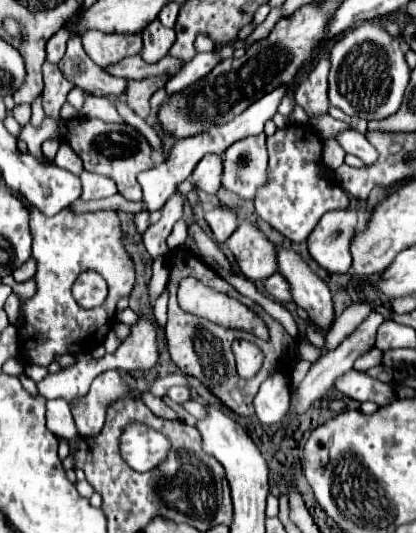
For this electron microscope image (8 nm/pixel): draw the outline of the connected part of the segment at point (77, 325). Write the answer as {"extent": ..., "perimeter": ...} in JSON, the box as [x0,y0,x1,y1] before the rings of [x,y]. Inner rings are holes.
{"extent":[18,207,134,367],"perimeter":[[[34,207],[28,209],[34,237],[32,257],[36,259],[36,275],[32,279],[38,291],[22,303],[24,319],[18,331],[18,355],[26,365],[48,367],[56,361],[56,355],[84,355],[102,345],[114,325],[118,299],[134,287],[134,263],[122,245],[120,221],[114,211],[72,215],[70,209],[64,209],[54,217],[46,217]],[[84,271],[96,271],[108,283],[108,297],[100,307],[84,309],[72,295],[72,285]]]}

